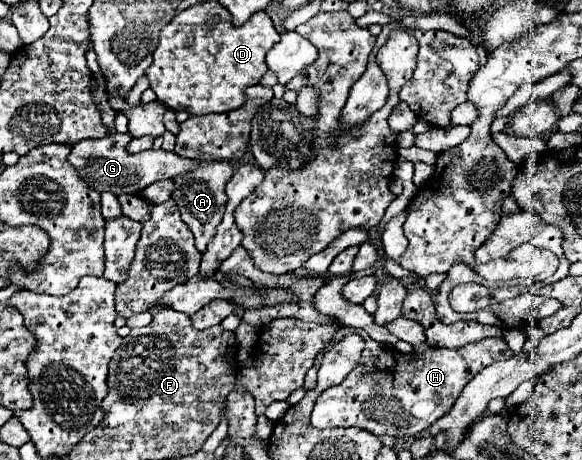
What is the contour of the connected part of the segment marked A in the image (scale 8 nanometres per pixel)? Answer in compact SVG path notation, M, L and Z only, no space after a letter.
M212 161L212 163L200 163L200 167L188 175L178 175L174 177L174 191L172 199L176 201L182 221L188 225L188 229L194 233L194 243L210 243L212 235L216 233L216 227L222 221L222 215L226 211L226 183L232 177L232 165L228 161Z

